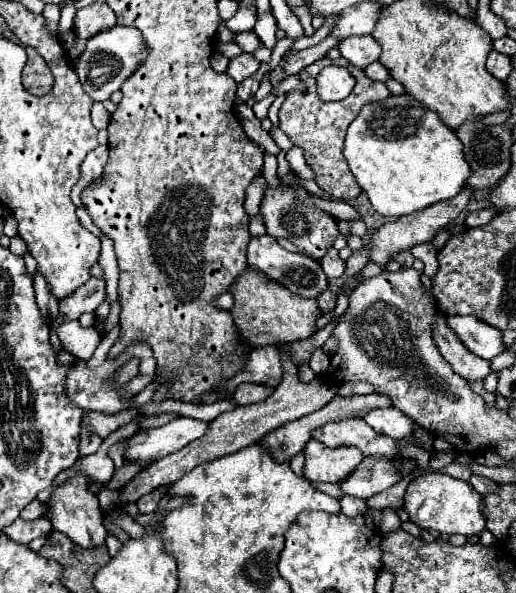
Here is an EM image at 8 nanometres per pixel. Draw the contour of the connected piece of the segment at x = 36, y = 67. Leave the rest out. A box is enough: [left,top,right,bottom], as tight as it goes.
[22,48,54,96]

